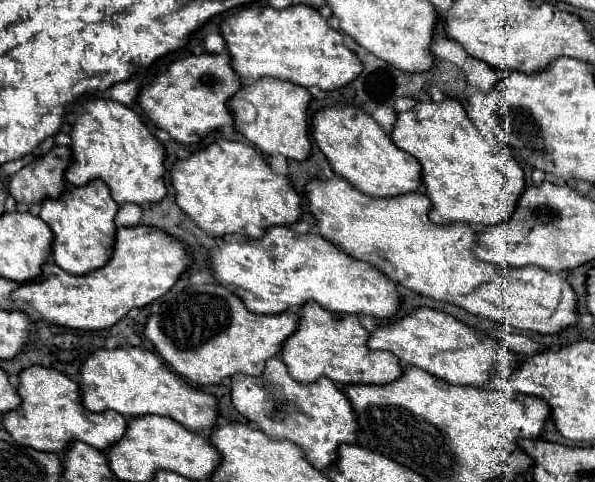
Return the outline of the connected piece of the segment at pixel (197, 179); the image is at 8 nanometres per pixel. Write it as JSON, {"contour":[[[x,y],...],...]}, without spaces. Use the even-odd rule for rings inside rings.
{"contour":[[[215,140],[205,150],[199,150],[191,154],[187,160],[177,160],[171,170],[171,184],[177,192],[175,200],[179,208],[189,216],[189,220],[199,226],[205,234],[217,238],[227,234],[241,234],[249,238],[261,238],[269,226],[287,226],[301,218],[301,198],[291,186],[291,182],[285,176],[275,174],[261,152],[255,148],[233,142],[233,140]]]}

